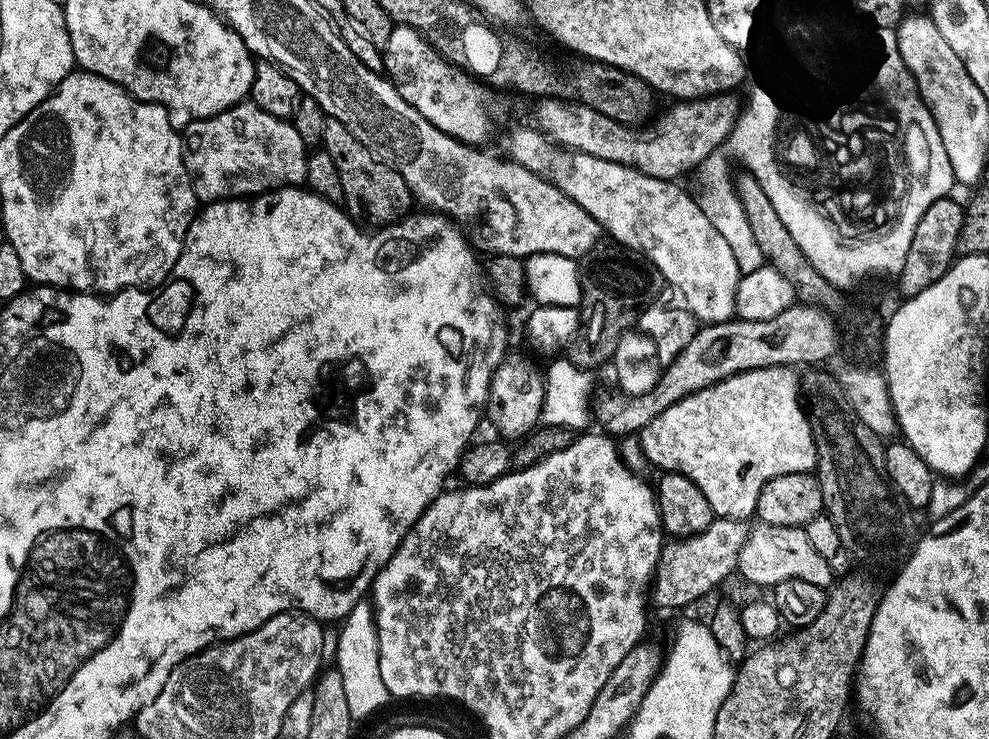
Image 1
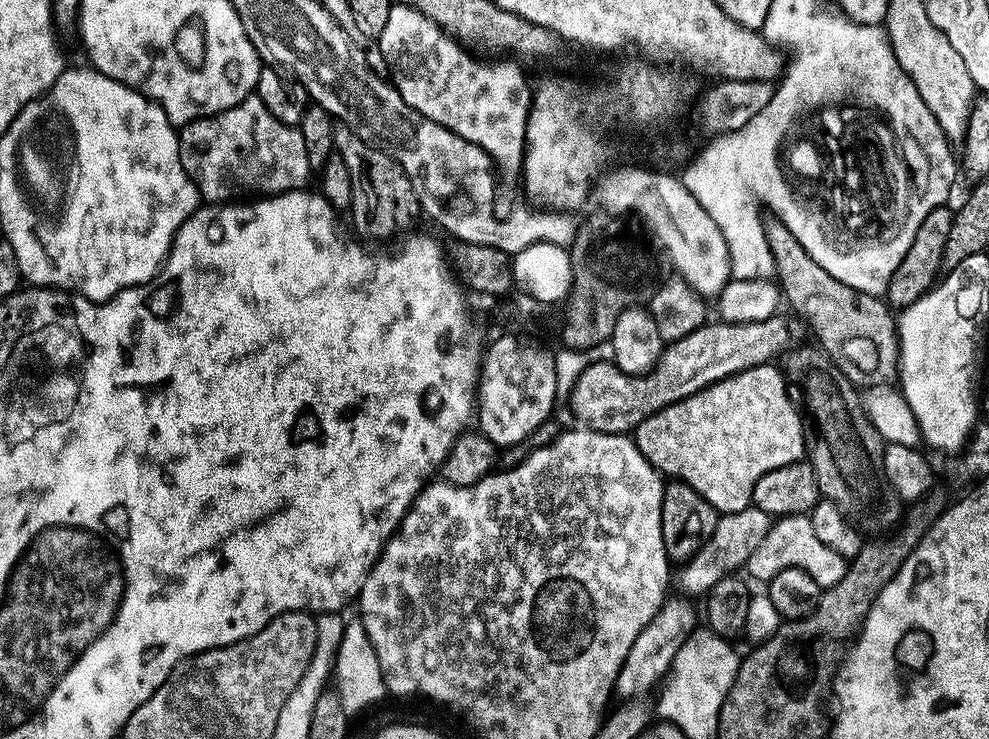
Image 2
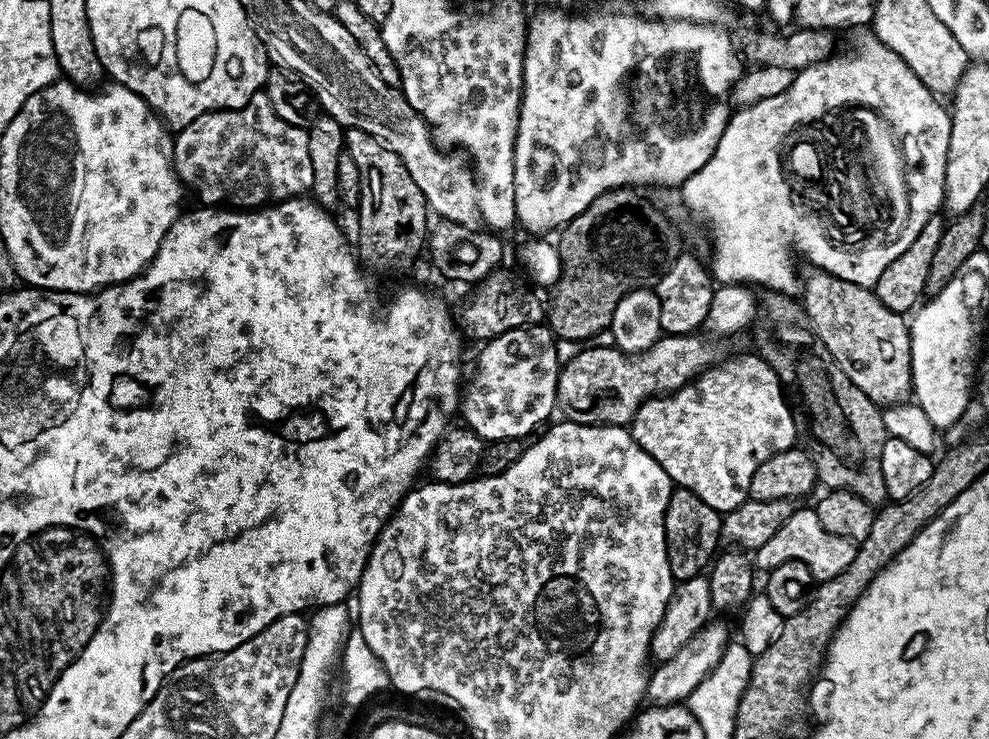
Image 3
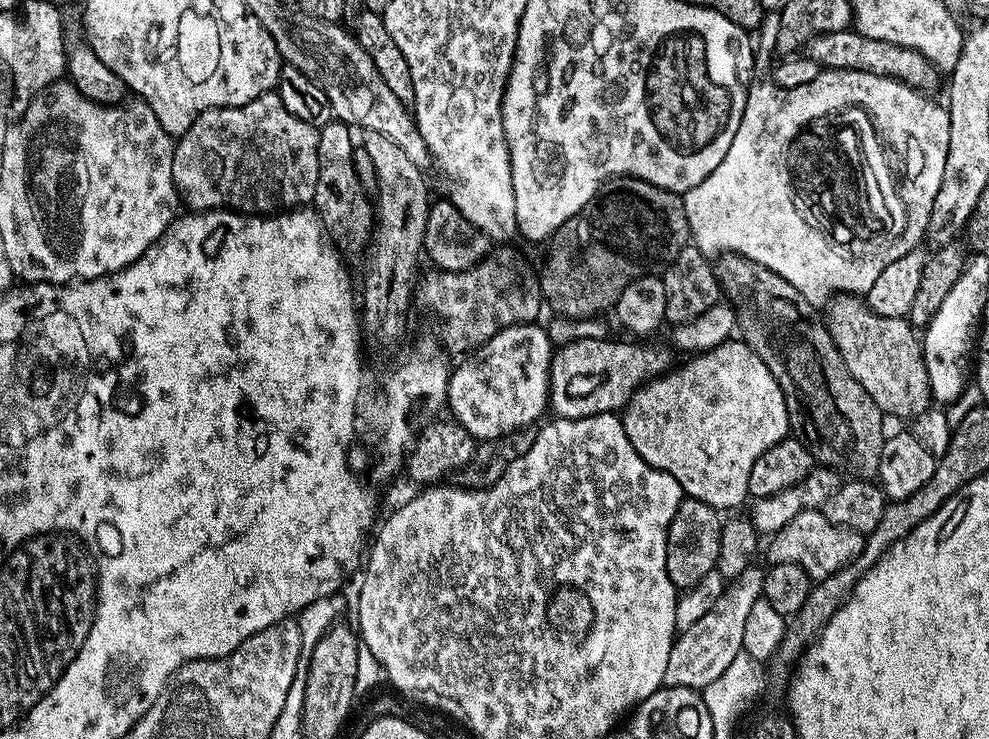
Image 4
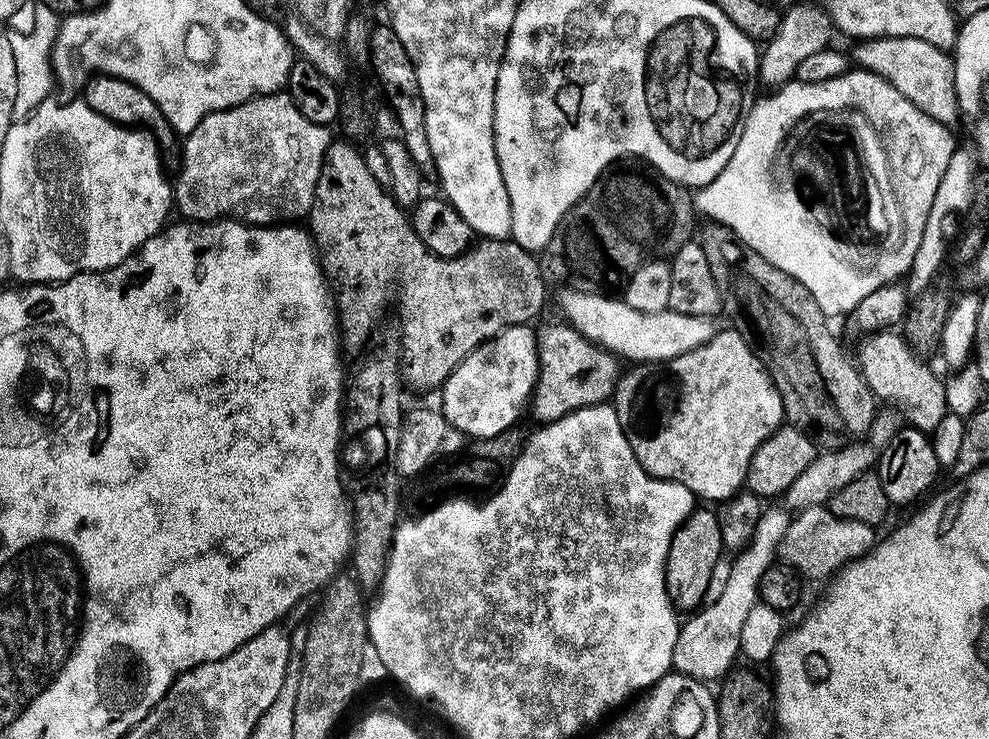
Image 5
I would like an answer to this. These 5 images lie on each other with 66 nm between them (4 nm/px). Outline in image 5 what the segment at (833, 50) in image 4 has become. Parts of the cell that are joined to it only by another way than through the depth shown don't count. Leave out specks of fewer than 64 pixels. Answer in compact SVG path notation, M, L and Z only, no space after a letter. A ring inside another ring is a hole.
M874 36L861 39L857 44L860 45L850 52L850 56L855 63L856 60L860 63L857 65L863 71L890 82L898 94L906 94L906 98L910 98L918 110L930 114L930 118L949 126L955 125L956 116L961 115L956 101L955 63L945 49L922 42L920 38L905 36Z

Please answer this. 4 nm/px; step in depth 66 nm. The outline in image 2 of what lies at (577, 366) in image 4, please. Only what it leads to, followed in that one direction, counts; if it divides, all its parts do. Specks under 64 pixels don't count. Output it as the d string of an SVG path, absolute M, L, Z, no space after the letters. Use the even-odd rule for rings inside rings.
M777 314L749 324L706 322L686 338L671 341L660 355L660 361L642 376L627 376L607 359L597 364L596 361L589 362L572 387L572 412L585 429L631 433L647 416L653 416L666 406L682 402L727 376L745 372L759 364L771 364L783 357L793 347L794 341L792 328L782 316Z

